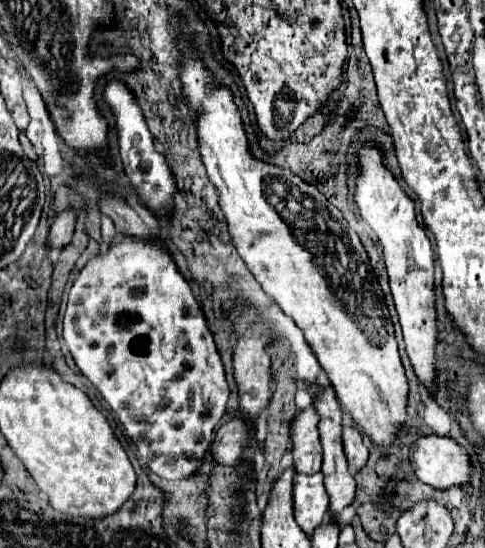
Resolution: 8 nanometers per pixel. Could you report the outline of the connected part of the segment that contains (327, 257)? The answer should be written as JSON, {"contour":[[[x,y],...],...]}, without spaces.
{"contour":[[[184,48],[182,90],[190,108],[198,114],[196,124],[200,156],[208,170],[210,182],[220,194],[220,208],[226,216],[232,244],[252,276],[260,282],[262,290],[272,296],[280,310],[304,332],[304,340],[314,350],[322,370],[326,372],[342,410],[350,414],[352,422],[362,428],[360,432],[366,434],[372,444],[382,448],[382,456],[388,456],[388,448],[406,426],[408,380],[398,354],[398,342],[394,338],[394,326],[384,302],[384,292],[370,266],[368,254],[340,210],[332,206],[316,186],[302,182],[290,170],[268,166],[250,154],[240,112],[232,102],[232,92],[224,86],[214,86],[212,94],[206,94],[206,86],[214,84],[214,76],[194,56],[194,48]]]}

